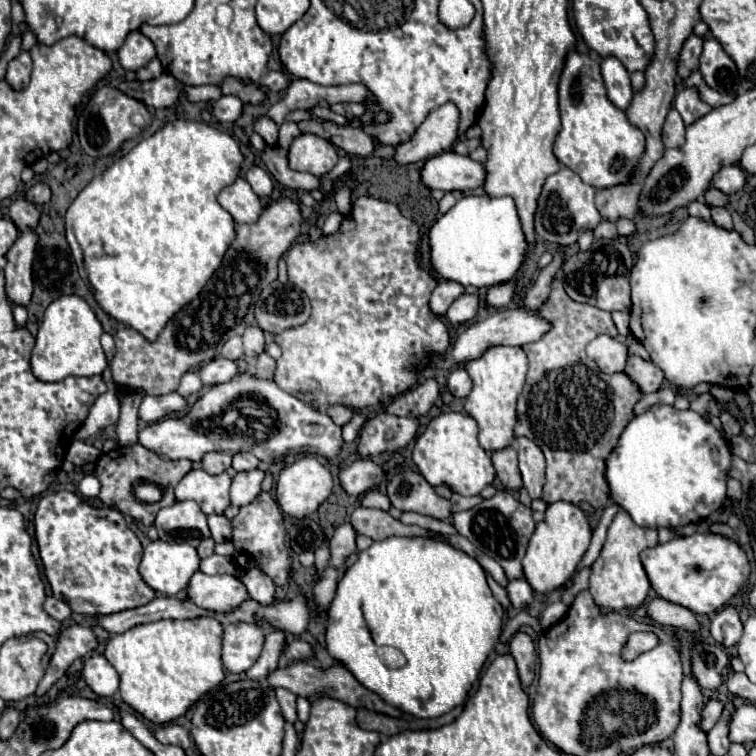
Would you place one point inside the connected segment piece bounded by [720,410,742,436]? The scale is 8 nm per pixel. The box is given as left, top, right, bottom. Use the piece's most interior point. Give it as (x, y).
(732, 427)

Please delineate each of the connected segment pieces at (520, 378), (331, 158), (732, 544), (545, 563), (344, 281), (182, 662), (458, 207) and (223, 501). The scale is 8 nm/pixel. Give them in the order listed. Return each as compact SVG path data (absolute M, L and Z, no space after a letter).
M490 346L480 358L468 360L464 368L474 382L474 388L466 398L464 408L478 422L480 446L486 452L510 446L516 426L516 400L522 392L528 368L528 358L524 350L520 346Z
M300 134L288 152L290 168L320 176L332 170L338 162L338 154L334 144L316 136L316 134Z
M720 534L678 536L666 544L656 544L640 554L652 588L664 600L682 604L694 614L714 614L722 610L750 576L750 562L740 544Z
M566 500L548 504L544 512L544 520L536 524L536 530L530 538L530 544L522 562L524 576L528 584L534 588L534 592L546 594L560 588L574 574L578 562L582 560L584 552L590 546L590 538L592 538L592 528L590 528L588 516L578 504L572 504Z
M364 196L364 198L358 198L354 204L352 204L352 212L342 220L342 226L338 232L330 234L330 236L322 236L318 242L302 242L302 244L292 244L292 248L286 252L286 264L288 264L288 278L292 284L296 284L298 288L302 288L306 292L306 296L310 298L312 302L312 316L306 324L298 326L298 328L292 328L292 330L286 330L278 336L274 336L274 342L282 348L282 356L276 360L276 374L274 374L274 382L286 390L288 394L302 394L302 400L310 406L314 406L316 410L320 412L326 412L330 406L334 404L340 404L340 406L346 406L346 408L352 408L356 412L360 412L362 408L368 408L368 406L376 406L378 402L380 404L388 404L390 400L394 400L396 396L404 394L406 390L410 390L420 372L418 366L420 362L434 354L434 356L440 356L442 352L448 350L450 346L450 338L448 338L448 330L446 330L446 324L434 316L428 308L428 302L430 302L430 294L432 290L436 288L436 280L424 272L418 264L416 264L416 248L418 248L418 226L404 218L398 210L396 204L392 202L384 202L384 200L376 200L376 198L370 198L370 196Z
M210 616L138 624L106 642L106 660L120 674L120 696L154 724L180 718L202 694L224 680L220 660L222 624Z
M486 194L460 198L434 222L428 232L428 244L430 264L444 280L476 288L490 288L514 278L528 252L514 200L510 196L490 198Z
M194 468L178 482L176 500L194 500L204 514L222 514L230 504L230 482L232 478L226 472L210 476L204 470Z

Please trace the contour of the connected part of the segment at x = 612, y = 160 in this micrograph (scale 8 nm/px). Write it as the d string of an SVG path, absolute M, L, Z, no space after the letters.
M572 50L566 56L560 76L560 116L562 128L554 140L554 154L564 166L578 172L578 176L594 188L608 188L630 178L642 154L644 136L628 122L626 114L608 100L600 64L588 54Z

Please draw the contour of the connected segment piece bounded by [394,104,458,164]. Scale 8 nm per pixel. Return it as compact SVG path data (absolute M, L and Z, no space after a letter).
M444 104L432 110L426 120L414 130L414 134L396 146L394 160L398 164L422 162L430 156L446 152L456 140L458 128L458 110L454 104Z

